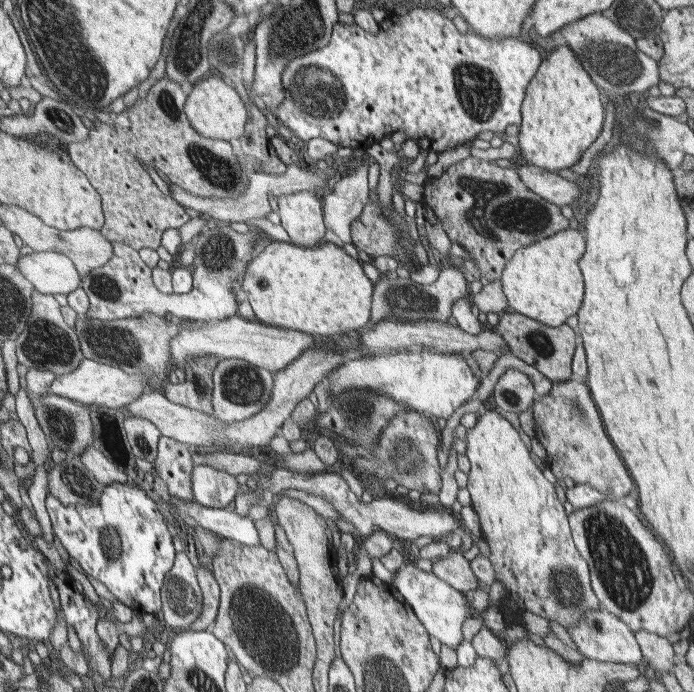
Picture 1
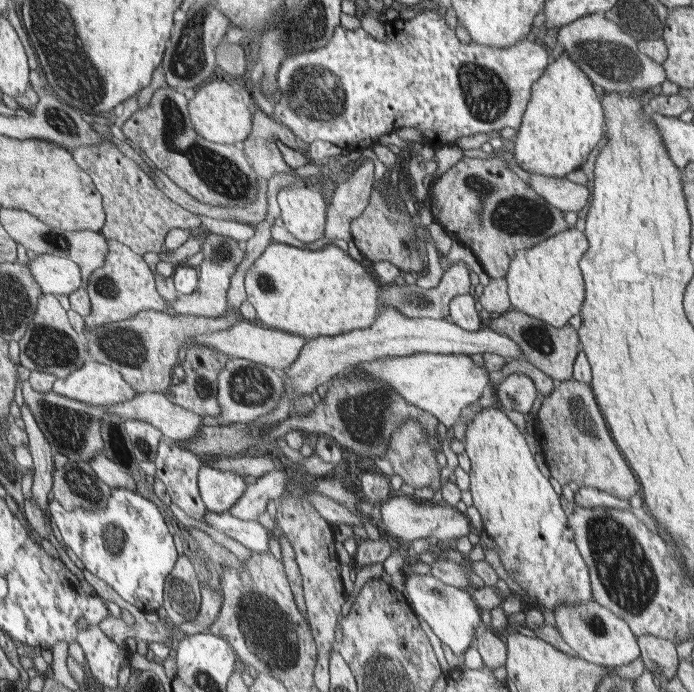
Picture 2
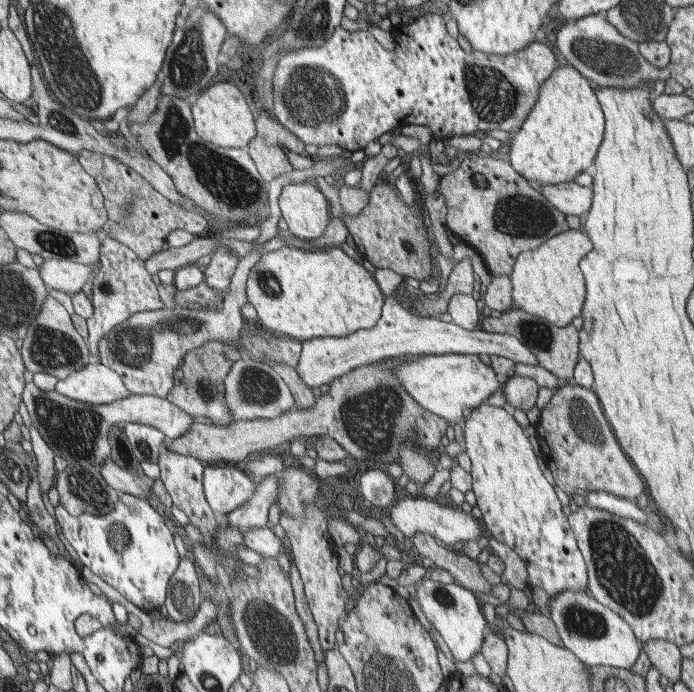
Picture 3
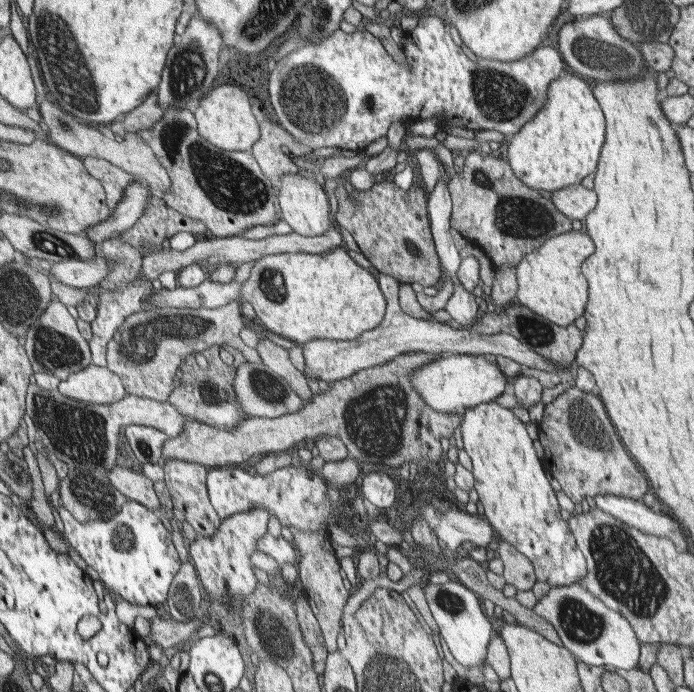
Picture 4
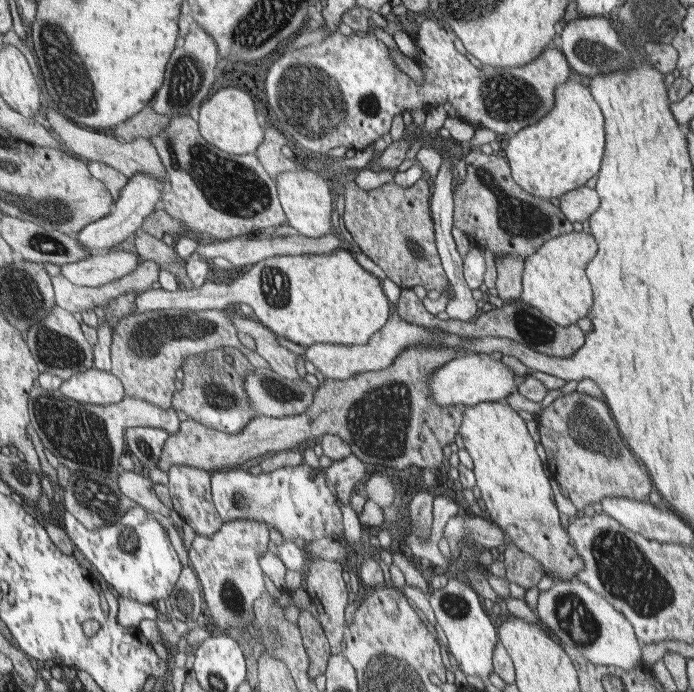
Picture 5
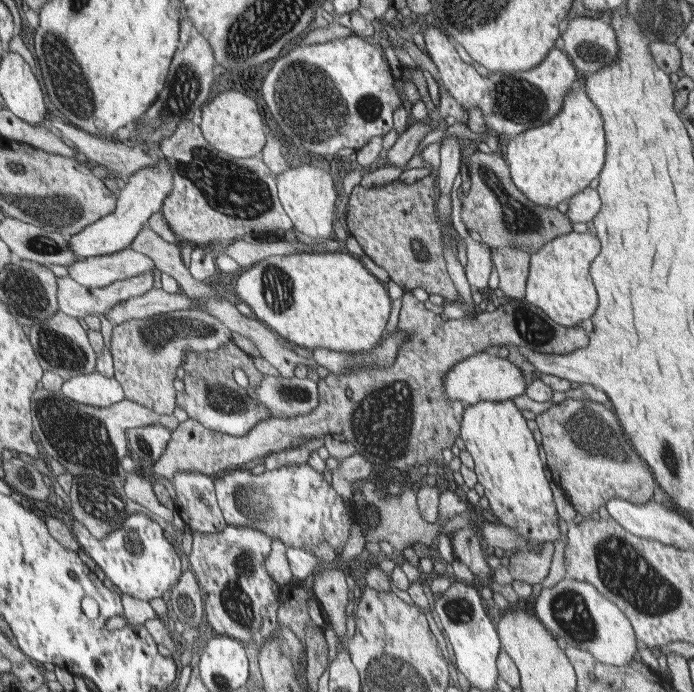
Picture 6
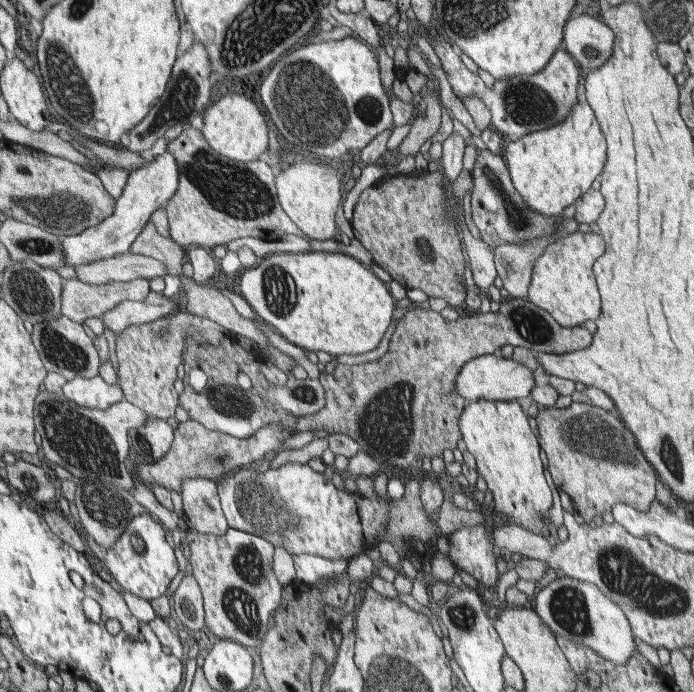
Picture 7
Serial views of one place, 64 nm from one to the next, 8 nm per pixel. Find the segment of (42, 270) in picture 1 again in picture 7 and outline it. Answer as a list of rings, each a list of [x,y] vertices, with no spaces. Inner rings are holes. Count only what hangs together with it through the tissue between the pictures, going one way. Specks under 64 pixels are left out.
[[[131,251],[88,264],[74,265],[77,280],[88,285],[104,285],[114,281],[142,278],[151,282],[155,277],[166,275],[165,269],[166,266],[158,260]]]

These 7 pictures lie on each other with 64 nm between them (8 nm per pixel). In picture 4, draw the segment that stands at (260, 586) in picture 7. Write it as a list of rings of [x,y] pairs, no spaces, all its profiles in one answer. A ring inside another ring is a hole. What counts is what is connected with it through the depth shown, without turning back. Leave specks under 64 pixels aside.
[[[258,507],[226,517],[211,538],[198,536],[190,543],[189,560],[194,563],[200,584],[208,593],[206,603],[217,600],[224,605],[231,605],[239,614],[242,613],[244,598],[254,594],[260,583],[250,558],[252,553],[259,551],[258,541],[266,533],[266,524],[268,510]]]

